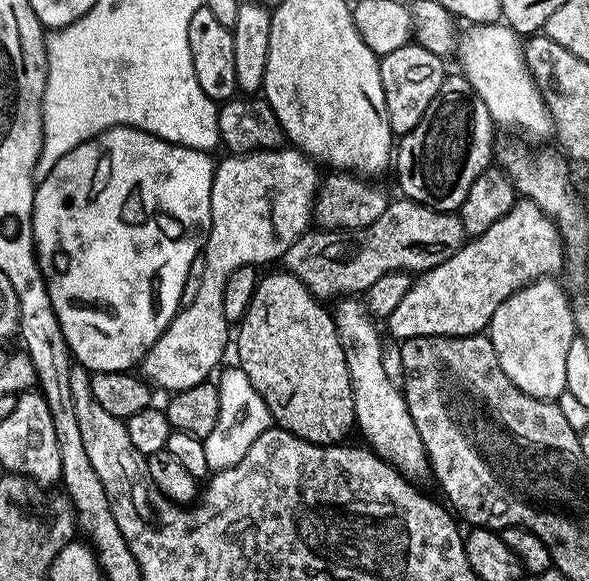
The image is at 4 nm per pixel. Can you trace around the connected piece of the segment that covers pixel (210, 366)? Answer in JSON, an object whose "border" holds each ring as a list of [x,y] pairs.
{"border":[[[285,146],[273,152],[225,157],[221,164],[219,161],[215,165],[212,174],[210,230],[203,251],[206,270],[198,294],[194,302],[181,307],[142,361],[143,379],[157,389],[165,388],[168,394],[198,386],[221,367],[220,359],[230,348],[230,322],[222,310],[226,278],[230,278],[238,266],[263,266],[271,260],[279,261],[313,223],[312,207],[322,176],[316,173],[317,165],[299,148]]]}

